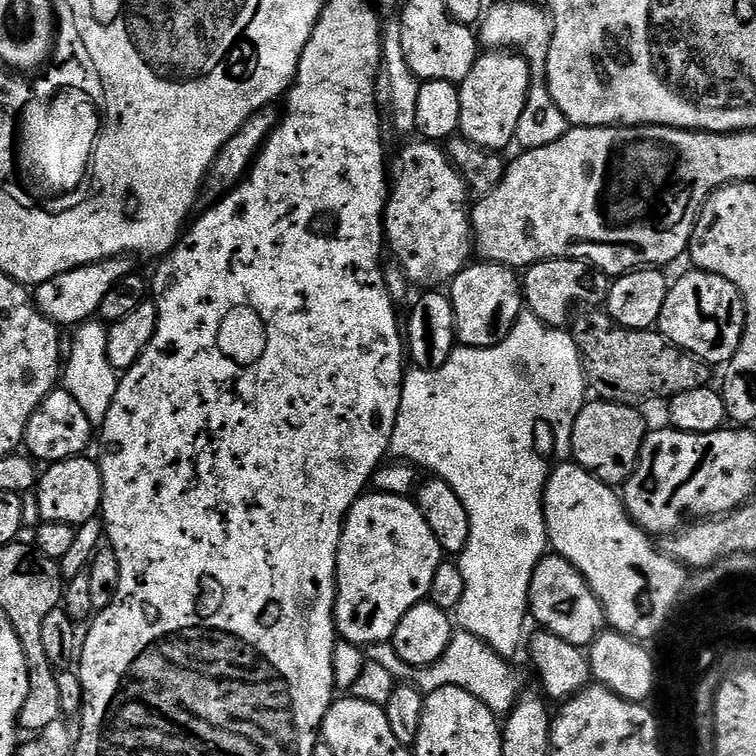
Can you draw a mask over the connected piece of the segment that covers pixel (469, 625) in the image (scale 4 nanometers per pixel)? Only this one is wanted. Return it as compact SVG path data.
M527 310L521 311L516 325L501 344L496 344L492 348L457 346L453 348L450 358L441 368L413 367L404 377L402 402L398 406L398 418L394 422L391 455L397 461L407 462L420 470L428 467L432 471L429 473L433 477L451 484L454 494L458 494L458 498L462 498L462 506L466 506L466 514L470 514L470 542L466 544L466 550L458 557L462 578L466 578L466 594L462 594L462 602L454 609L454 612L458 617L459 627L463 631L482 638L497 654L505 658L512 658L519 648L521 651L522 645L525 643L524 619L527 621L530 616L528 606L530 582L534 578L534 570L538 566L538 562L550 548L548 527L544 517L544 488L548 484L553 468L557 464L565 463L571 457L574 422L581 410L584 409L589 396L590 385L584 377L584 363L571 331L564 328L551 328L546 322L542 322L542 318L538 318Z

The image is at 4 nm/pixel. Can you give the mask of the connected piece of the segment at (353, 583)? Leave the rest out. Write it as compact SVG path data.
M373 491L354 502L344 517L344 529L336 555L336 630L341 641L359 646L389 643L398 630L398 622L415 604L429 599L434 570L442 562L442 553L434 530L420 513L420 508L407 496L387 496Z

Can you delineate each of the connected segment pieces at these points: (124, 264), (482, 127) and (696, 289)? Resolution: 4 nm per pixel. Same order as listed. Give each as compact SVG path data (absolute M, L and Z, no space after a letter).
M127 255L108 256L105 260L71 268L68 272L50 278L50 282L35 285L36 307L64 330L74 327L75 324L86 323L91 316L95 317L99 313L106 294L110 294L110 290L121 287L129 279L128 260Z
M495 50L477 55L470 74L460 81L462 118L459 135L483 148L504 150L516 139L518 121L522 119L532 85L532 68L523 56L512 50Z
M691 271L669 287L658 331L679 348L693 352L713 366L727 365L744 337L744 300L725 276Z

